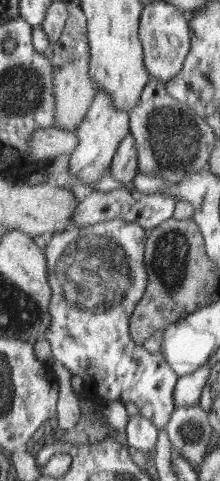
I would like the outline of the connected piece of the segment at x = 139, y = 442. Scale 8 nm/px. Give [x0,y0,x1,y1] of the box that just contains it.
[125,413,158,460]

